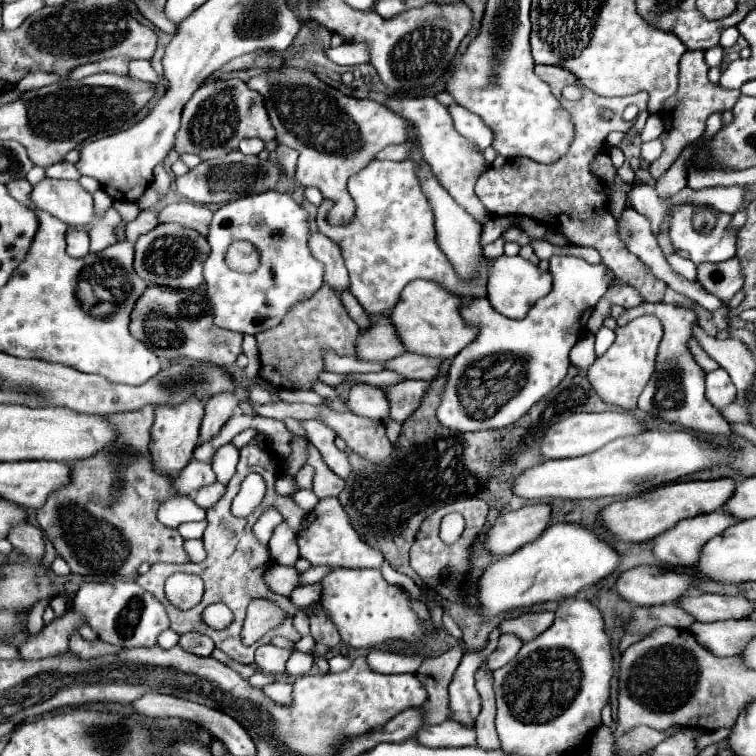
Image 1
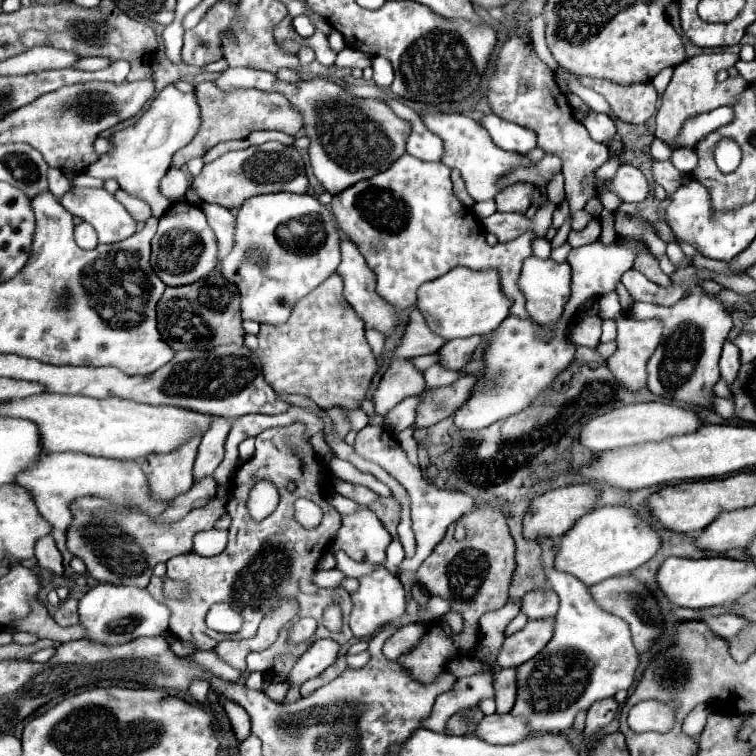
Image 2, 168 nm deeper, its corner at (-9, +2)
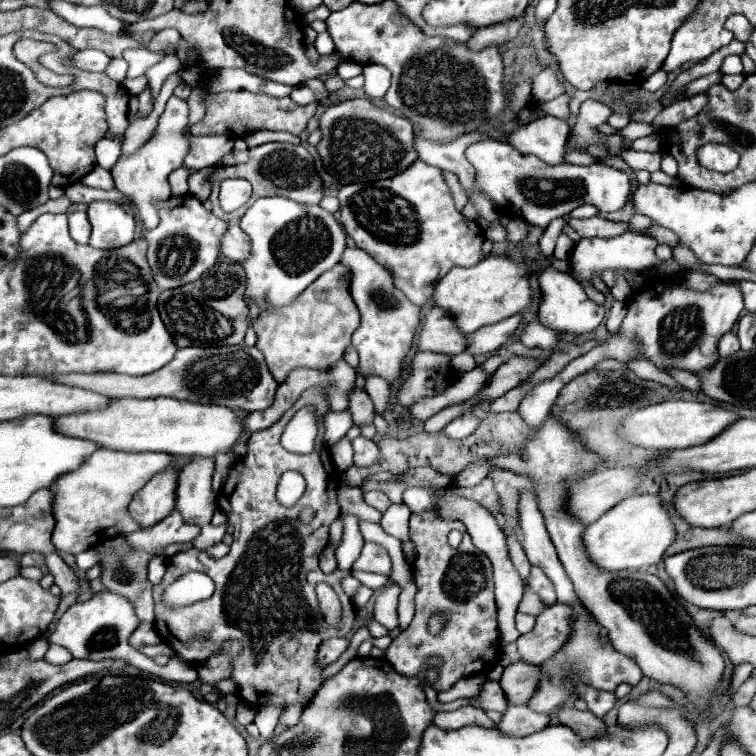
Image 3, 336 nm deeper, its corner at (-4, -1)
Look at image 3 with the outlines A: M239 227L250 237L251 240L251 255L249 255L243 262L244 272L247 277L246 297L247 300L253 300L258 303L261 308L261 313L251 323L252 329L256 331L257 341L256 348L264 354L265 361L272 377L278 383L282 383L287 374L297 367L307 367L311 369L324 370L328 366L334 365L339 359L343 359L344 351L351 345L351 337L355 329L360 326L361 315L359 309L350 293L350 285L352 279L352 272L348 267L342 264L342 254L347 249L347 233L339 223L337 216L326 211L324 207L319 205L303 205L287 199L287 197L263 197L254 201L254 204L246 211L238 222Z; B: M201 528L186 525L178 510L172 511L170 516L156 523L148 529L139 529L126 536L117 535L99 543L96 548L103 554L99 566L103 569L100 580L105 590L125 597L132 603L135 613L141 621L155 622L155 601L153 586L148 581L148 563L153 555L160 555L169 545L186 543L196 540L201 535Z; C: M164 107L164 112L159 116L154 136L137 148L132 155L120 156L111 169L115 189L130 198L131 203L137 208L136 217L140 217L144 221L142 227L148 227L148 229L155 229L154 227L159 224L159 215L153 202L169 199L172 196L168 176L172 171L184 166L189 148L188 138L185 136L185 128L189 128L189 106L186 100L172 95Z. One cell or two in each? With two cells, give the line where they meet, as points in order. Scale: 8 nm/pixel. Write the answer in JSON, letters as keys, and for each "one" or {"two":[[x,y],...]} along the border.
{"A":{"two":[[340,262],[322,272],[286,304],[261,310]]},"B":{"two":[[125,536],[125,541],[133,549],[143,551],[151,556]]},"C":"one"}

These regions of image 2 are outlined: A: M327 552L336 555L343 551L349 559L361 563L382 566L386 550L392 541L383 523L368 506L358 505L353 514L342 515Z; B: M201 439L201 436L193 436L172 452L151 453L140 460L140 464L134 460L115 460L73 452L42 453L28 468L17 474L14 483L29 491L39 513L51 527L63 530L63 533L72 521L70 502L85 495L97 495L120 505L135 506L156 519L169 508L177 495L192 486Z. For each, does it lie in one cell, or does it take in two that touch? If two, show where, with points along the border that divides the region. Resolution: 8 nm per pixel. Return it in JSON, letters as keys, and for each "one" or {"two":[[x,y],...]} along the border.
{"A":"one","B":{"two":[[140,463],[151,494],[155,498],[168,499],[170,501]]}}

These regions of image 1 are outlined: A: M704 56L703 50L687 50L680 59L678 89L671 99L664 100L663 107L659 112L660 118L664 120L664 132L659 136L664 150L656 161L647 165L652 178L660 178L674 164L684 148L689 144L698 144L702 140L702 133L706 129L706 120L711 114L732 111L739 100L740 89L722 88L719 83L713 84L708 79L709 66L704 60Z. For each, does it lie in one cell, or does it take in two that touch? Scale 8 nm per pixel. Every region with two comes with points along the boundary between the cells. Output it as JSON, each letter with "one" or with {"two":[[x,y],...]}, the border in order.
{"A":"one"}

